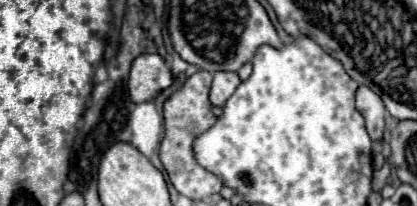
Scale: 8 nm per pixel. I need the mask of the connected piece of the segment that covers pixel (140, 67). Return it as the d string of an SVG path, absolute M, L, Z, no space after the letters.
M142 54L132 62L132 72L128 80L132 102L150 102L172 84L172 70L160 54Z

